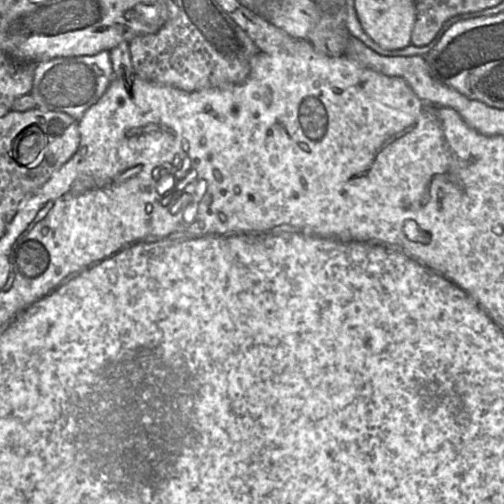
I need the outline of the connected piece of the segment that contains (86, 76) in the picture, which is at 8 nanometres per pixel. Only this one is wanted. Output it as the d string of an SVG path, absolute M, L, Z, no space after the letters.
M103 50L95 55L58 57L35 65L30 94L36 102L36 108L63 112L80 120L103 96L113 78L110 51Z

